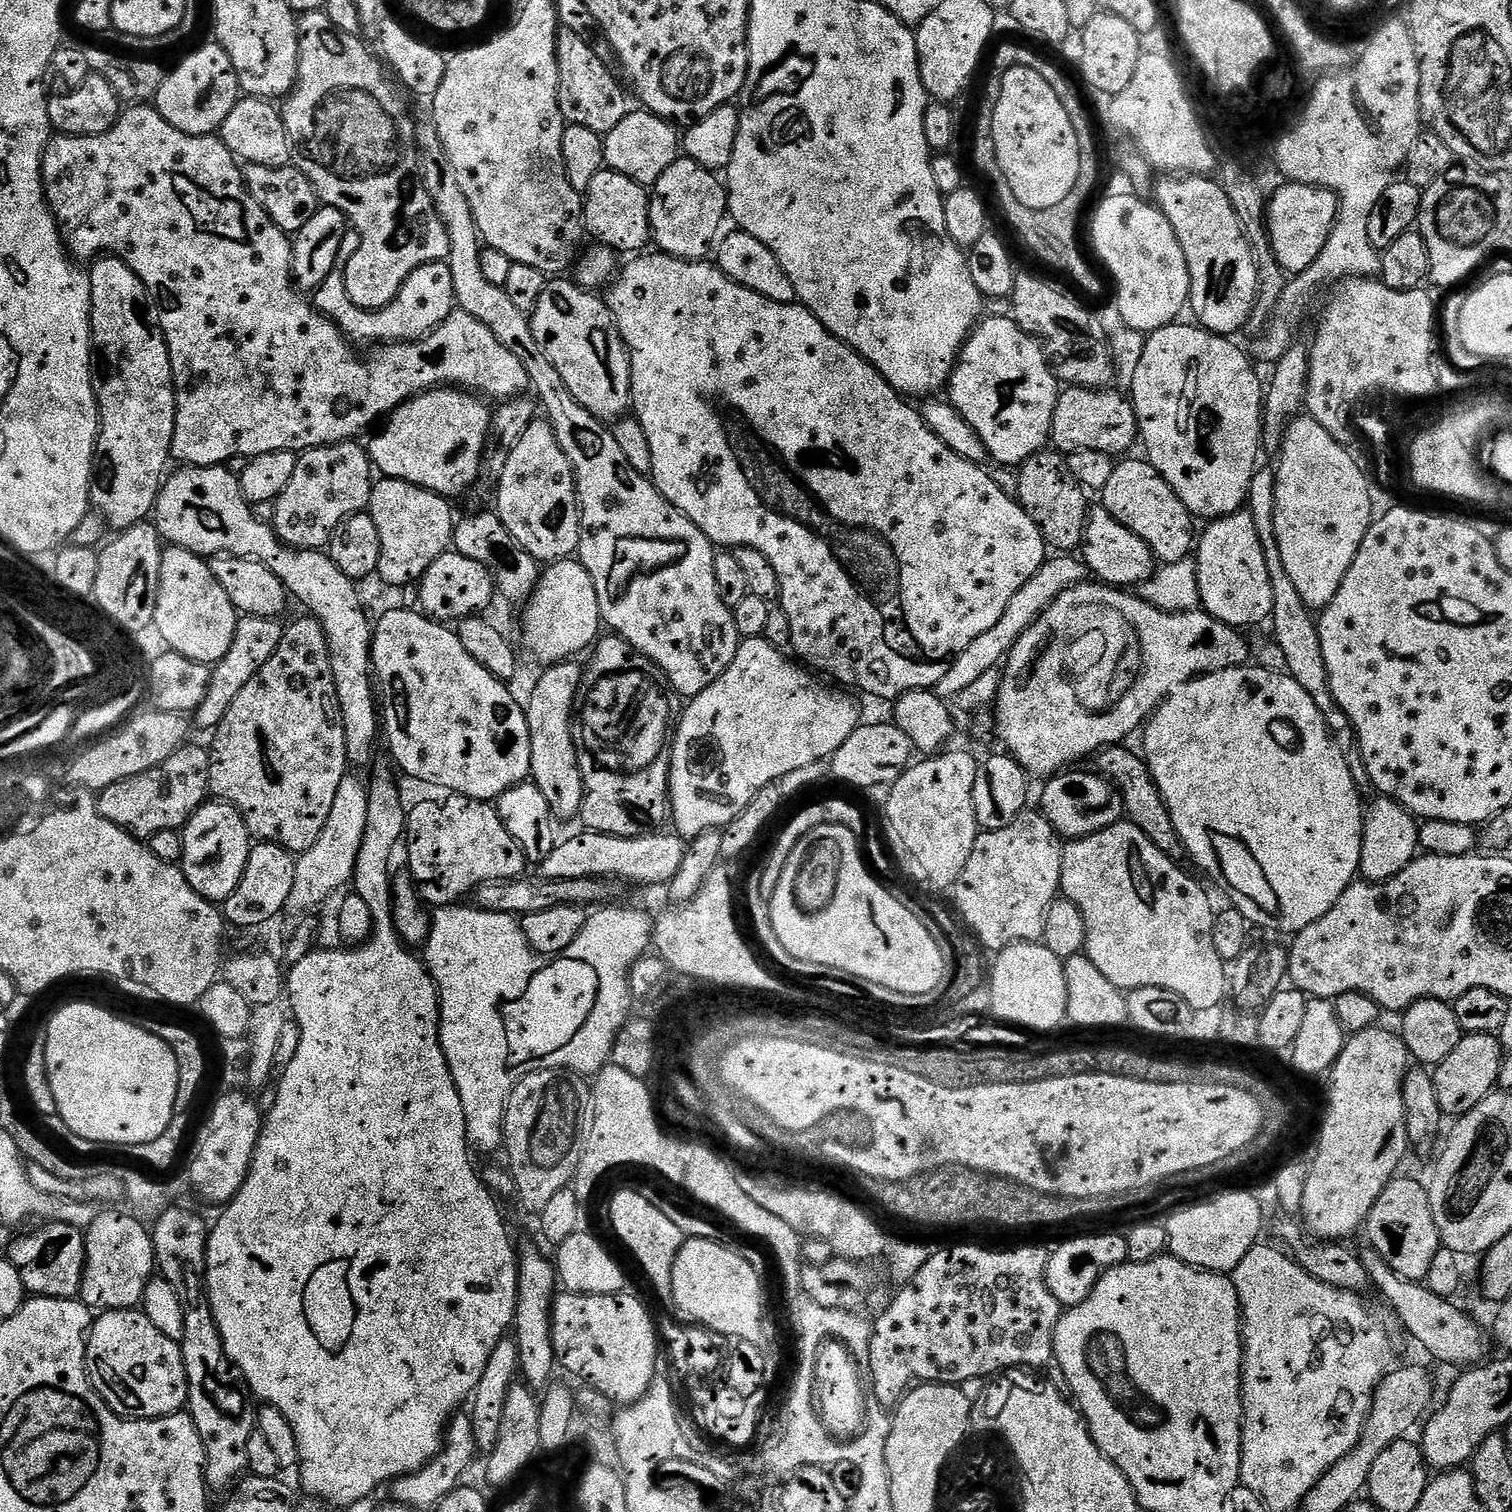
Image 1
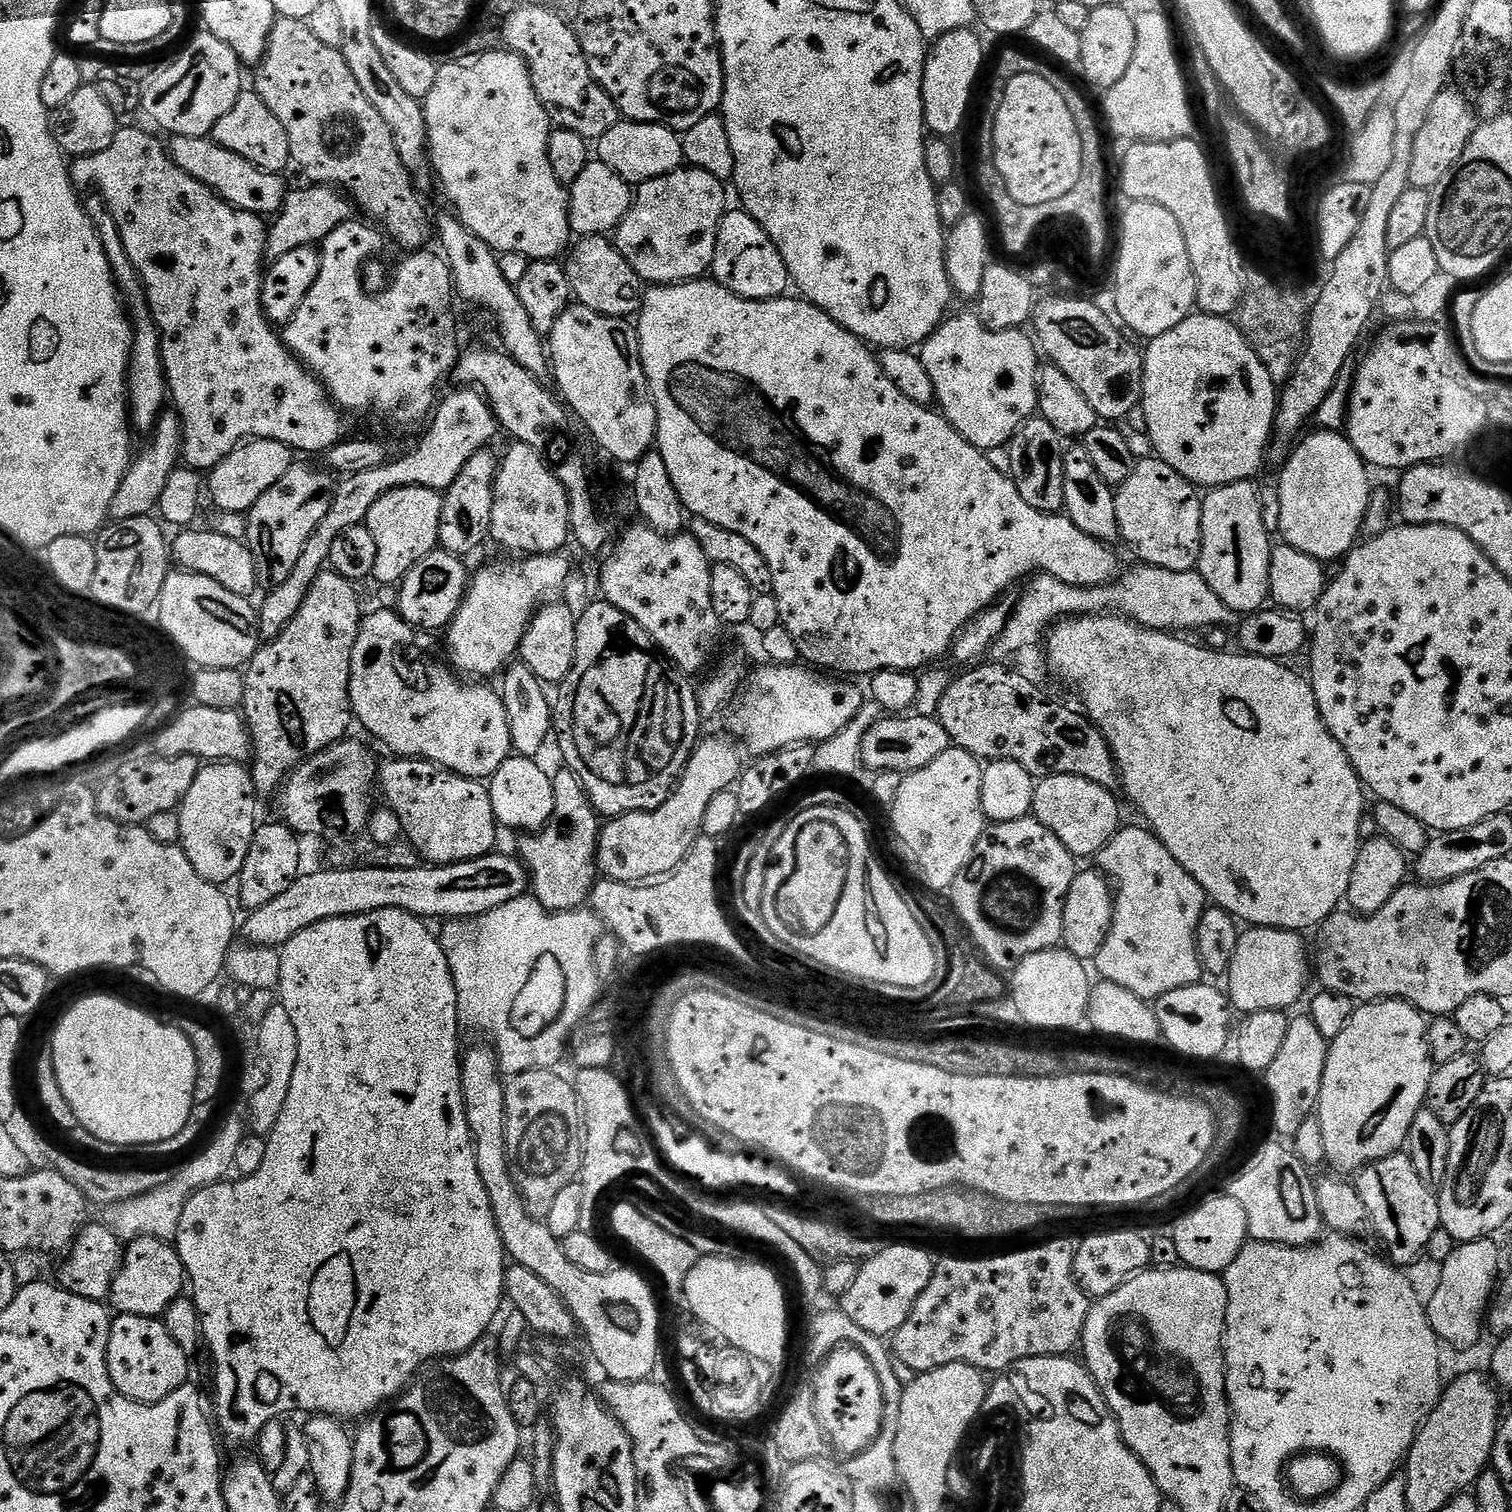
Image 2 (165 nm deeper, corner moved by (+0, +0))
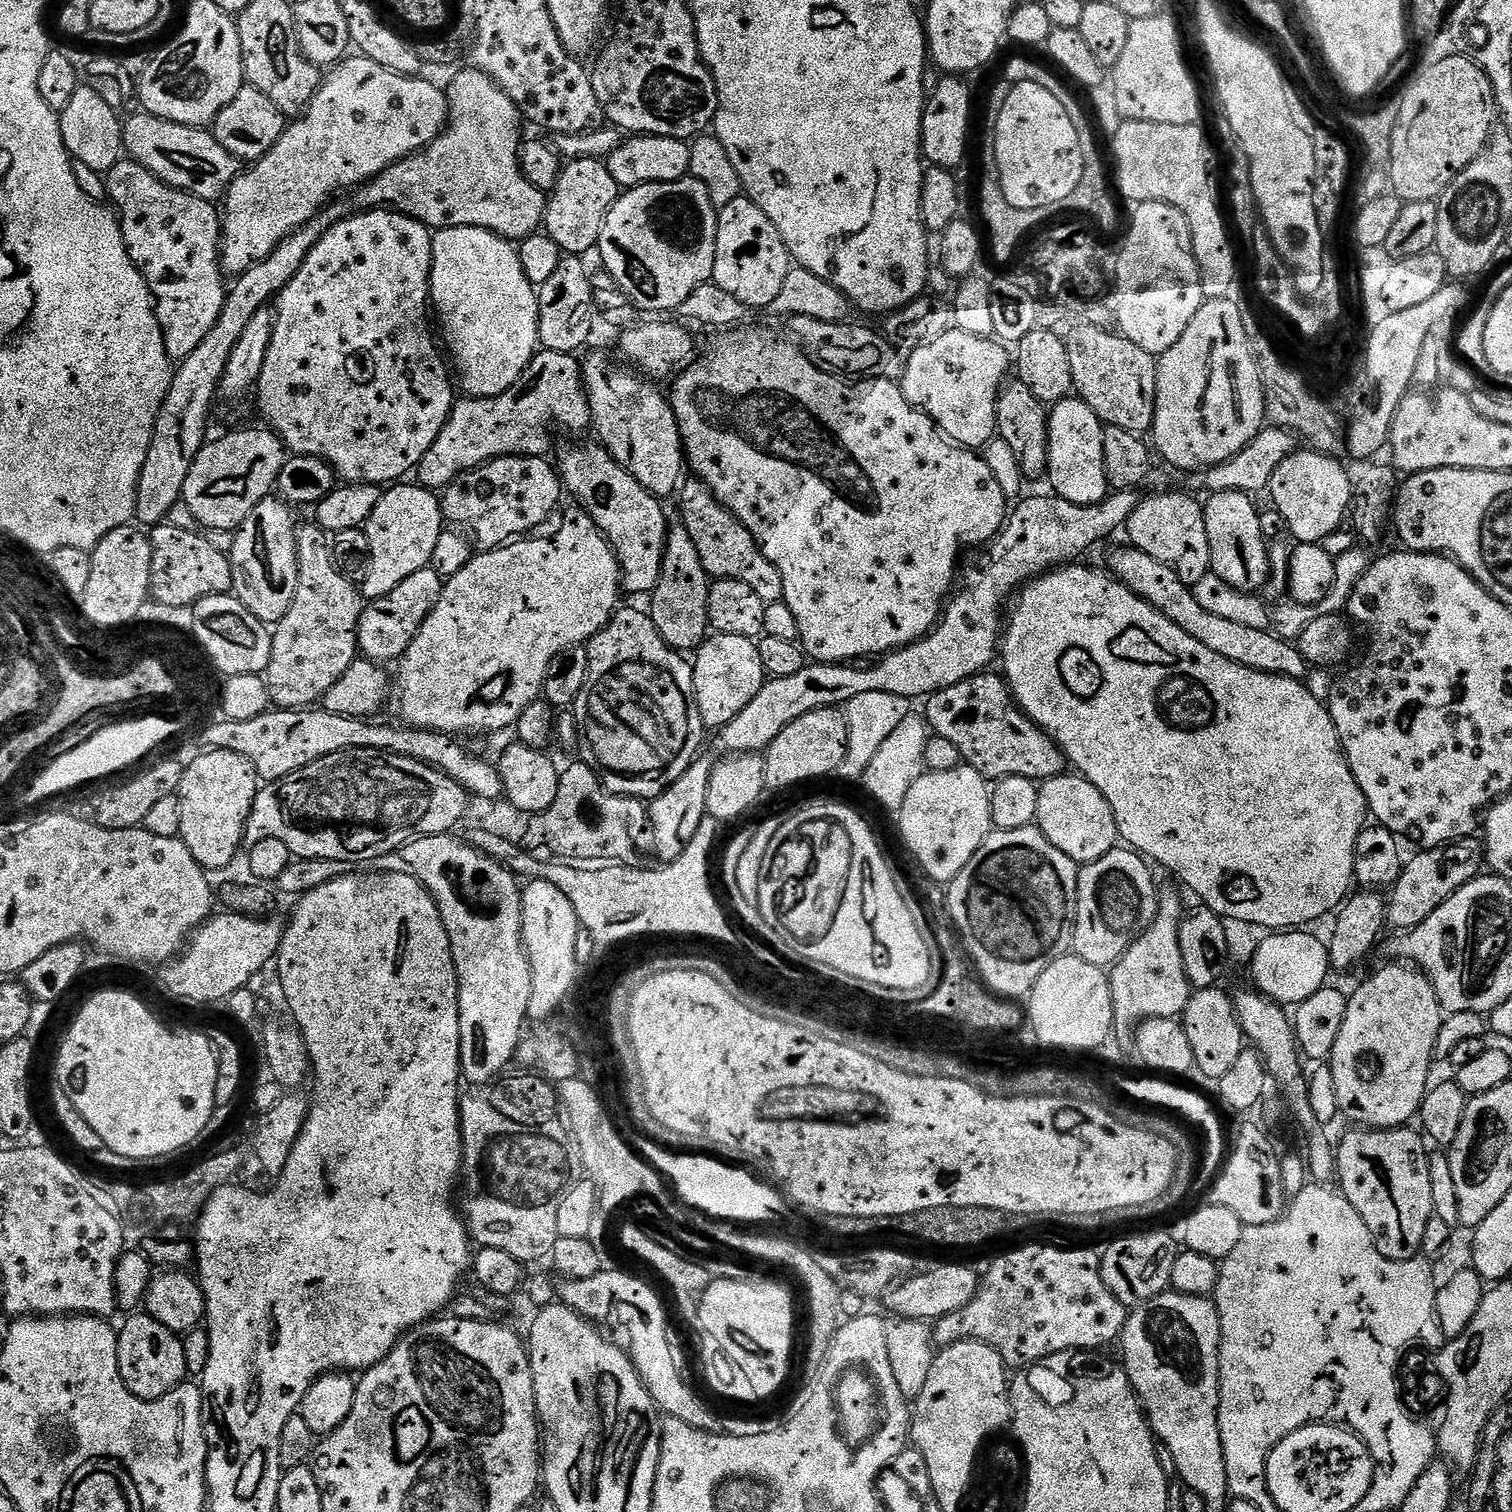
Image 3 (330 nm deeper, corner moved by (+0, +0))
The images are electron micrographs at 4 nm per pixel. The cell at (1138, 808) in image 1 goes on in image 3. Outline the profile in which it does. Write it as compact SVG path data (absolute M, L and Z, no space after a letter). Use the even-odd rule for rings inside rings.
M985 670L977 676L966 678L946 690L927 697L926 704L926 723L929 729L935 735L946 738L946 742L954 742L954 746L958 746L960 751L961 761L978 770L978 774L982 774L989 782L1007 776L1021 776L1043 782L1065 771L1064 751L1054 743L1047 732L1042 731L1021 708L1016 706L1016 701L1012 699L1012 691L1008 689L1008 681L1003 675L996 673L995 676L992 670Z

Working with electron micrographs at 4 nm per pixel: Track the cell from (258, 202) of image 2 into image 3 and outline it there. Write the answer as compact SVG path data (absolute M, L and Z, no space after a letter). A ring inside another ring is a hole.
M140 110L137 116L132 116L123 121L124 126L124 151L137 164L150 170L162 182L166 182L172 188L181 188L191 196L197 196L203 200L219 201L227 193L228 187L234 183L238 175L238 161L231 156L220 143L216 141L211 131L204 128L186 126L178 122L163 120L157 116Z

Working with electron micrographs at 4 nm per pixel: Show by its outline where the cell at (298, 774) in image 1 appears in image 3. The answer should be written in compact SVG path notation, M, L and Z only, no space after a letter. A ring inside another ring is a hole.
M301 523L296 529L296 549L298 550L298 590L292 599L286 618L274 625L271 633L273 642L272 660L263 672L264 685L268 687L268 699L277 709L307 709L316 706L324 699L324 695L350 670L350 666L358 659L356 631L360 616L364 612L365 601L357 585L351 584L338 570L332 561L332 546L329 533L319 524Z

